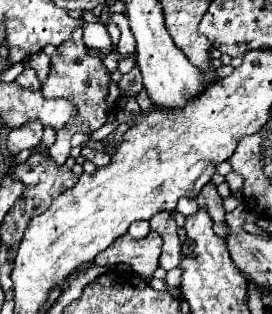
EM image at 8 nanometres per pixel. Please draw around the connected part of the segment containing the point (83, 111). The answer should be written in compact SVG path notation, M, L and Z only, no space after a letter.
M77 27L71 35L71 39L63 41L57 47L57 53L51 57L51 71L49 77L43 81L43 97L45 99L55 99L55 97L63 97L67 101L71 101L77 109L77 117L69 121L69 125L65 125L63 129L57 131L57 141L55 145L49 149L51 157L57 163L65 163L70 156L71 139L75 133L93 133L95 129L99 129L107 117L109 117L109 103L107 103L107 91L109 91L109 73L101 61L101 57L93 57L89 55L85 43L83 43L83 29Z

